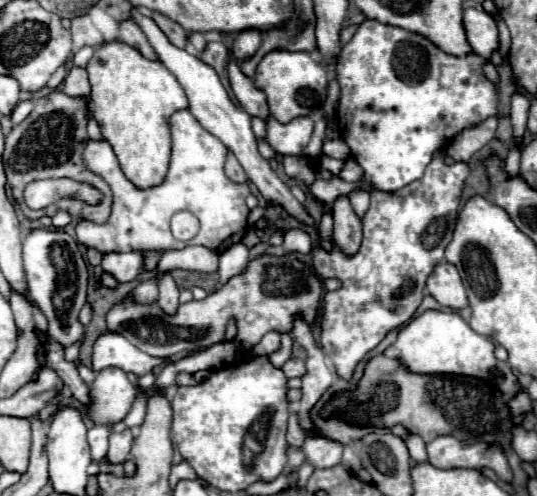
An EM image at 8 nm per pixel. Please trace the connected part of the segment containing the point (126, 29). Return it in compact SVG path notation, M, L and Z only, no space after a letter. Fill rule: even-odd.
M123 21L121 23L121 41L135 47L143 57L147 59L153 59L153 61L159 61L157 53L153 51L153 47L149 45L145 33L139 29L139 25L135 21Z

